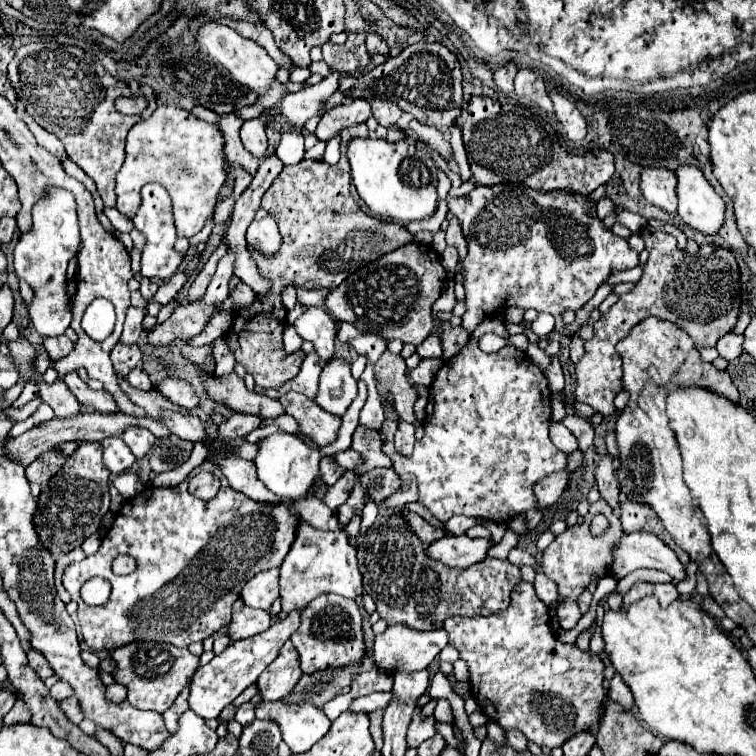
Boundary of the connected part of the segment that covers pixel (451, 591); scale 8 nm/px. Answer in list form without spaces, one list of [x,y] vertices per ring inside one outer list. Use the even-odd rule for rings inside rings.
[[[385,511],[375,519],[371,529],[359,537],[359,571],[363,575],[365,593],[369,593],[377,605],[377,613],[387,625],[403,623],[415,631],[433,631],[435,627],[443,627],[443,621],[453,615],[491,615],[503,611],[509,605],[509,593],[515,585],[521,583],[519,567],[511,565],[509,561],[499,559],[485,559],[483,563],[475,563],[467,569],[453,569],[445,567],[439,561],[425,557],[427,543],[421,543],[415,533],[405,525],[399,515]]]

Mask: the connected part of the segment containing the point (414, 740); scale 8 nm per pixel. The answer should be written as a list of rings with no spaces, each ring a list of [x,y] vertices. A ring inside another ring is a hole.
[[[417,706],[417,711],[409,723],[409,731],[407,731],[407,745],[409,747],[417,747],[419,743],[423,743],[425,739],[429,739],[431,735],[435,735],[435,723],[437,719],[433,715],[423,717],[421,715],[421,706]]]

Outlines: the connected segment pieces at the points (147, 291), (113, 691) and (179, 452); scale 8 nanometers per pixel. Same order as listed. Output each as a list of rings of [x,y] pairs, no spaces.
[[[141,279],[141,295],[147,299],[147,301],[151,301],[153,297],[155,297],[155,293],[157,293],[157,289],[159,289],[159,285],[155,283],[155,281],[151,281],[151,279]]]
[[[113,683],[113,685],[107,687],[107,697],[109,697],[111,701],[119,703],[119,701],[123,701],[123,699],[127,697],[127,687],[123,687],[123,685],[119,685],[119,683]]]
[[[169,435],[165,439],[165,443],[159,443],[159,445],[153,447],[153,451],[149,455],[151,469],[155,473],[171,471],[171,469],[183,465],[189,459],[191,449],[193,449],[191,441],[183,441],[177,435]]]

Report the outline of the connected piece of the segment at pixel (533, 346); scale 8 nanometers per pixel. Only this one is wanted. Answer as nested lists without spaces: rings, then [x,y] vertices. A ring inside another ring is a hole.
[[[530,342],[526,350],[526,355],[541,369],[541,371],[547,371],[547,367],[551,365],[551,357],[538,347],[537,343]]]

